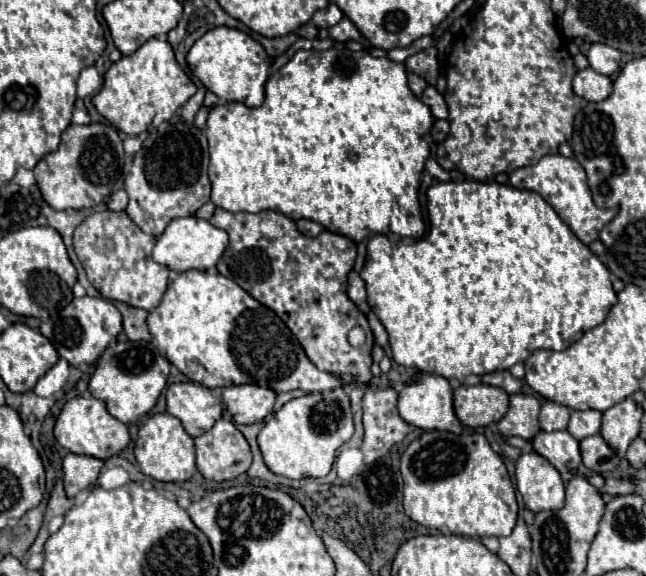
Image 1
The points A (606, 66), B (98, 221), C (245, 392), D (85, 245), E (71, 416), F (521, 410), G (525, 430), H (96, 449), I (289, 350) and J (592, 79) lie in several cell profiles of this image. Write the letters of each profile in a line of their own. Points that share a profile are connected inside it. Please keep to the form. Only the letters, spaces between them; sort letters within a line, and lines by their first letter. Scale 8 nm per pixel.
A
B D
C
E H
F G
I
J

